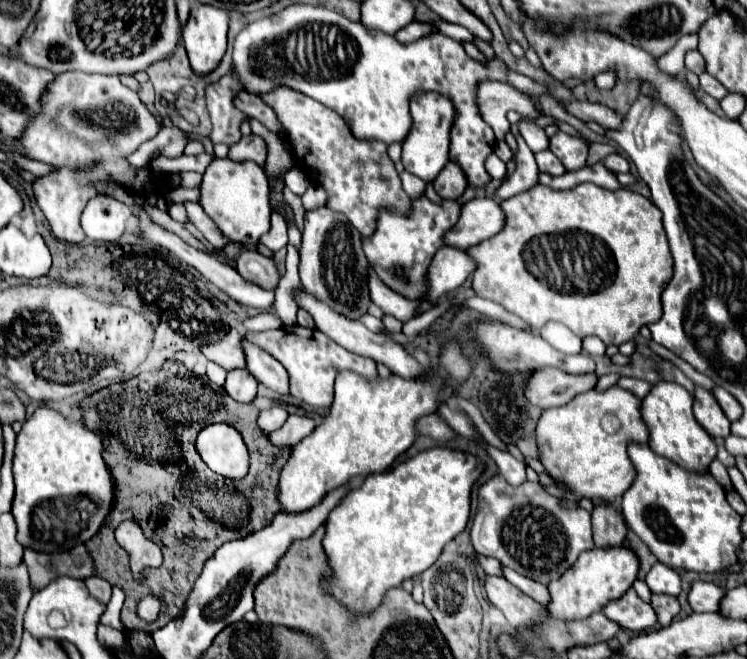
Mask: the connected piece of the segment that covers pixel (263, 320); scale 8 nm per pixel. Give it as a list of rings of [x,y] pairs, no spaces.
[[[267,312],[257,314],[257,316],[251,316],[251,318],[247,318],[247,320],[243,322],[243,328],[245,328],[245,330],[253,330],[253,332],[273,330],[273,328],[279,328],[279,326],[283,326],[281,320],[279,320],[277,316],[273,316],[273,314],[267,314]]]

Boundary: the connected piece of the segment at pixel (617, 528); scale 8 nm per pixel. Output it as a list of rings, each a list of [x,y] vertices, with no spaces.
[[[595,506],[595,510],[591,512],[591,522],[593,522],[593,542],[597,548],[623,546],[627,526],[619,508]]]

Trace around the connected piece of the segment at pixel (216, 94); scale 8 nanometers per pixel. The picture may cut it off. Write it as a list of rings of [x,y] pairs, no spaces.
[[[233,68],[217,82],[205,86],[205,100],[213,122],[213,130],[209,134],[211,144],[231,146],[241,138],[239,126],[243,120],[249,120],[249,116],[235,106],[235,98],[243,90],[245,84],[241,84],[241,78],[233,72]]]

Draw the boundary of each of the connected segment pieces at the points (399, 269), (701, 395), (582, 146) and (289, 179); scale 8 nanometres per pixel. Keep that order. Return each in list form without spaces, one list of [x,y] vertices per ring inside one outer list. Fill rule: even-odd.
[[[423,196],[413,200],[413,208],[407,216],[381,210],[375,234],[363,240],[365,256],[377,276],[395,292],[415,300],[417,290],[423,290],[423,276],[431,258],[443,246],[443,232],[459,218],[459,208],[461,206],[455,200],[445,200],[443,206],[437,206]]]
[[[697,386],[693,396],[695,396],[693,414],[695,414],[695,420],[705,428],[705,432],[711,438],[725,438],[725,436],[729,436],[731,434],[731,430],[729,430],[731,422],[723,414],[723,410],[717,404],[717,400],[713,398],[713,394],[709,390]]]
[[[561,130],[551,138],[549,150],[565,164],[567,170],[577,170],[587,164],[587,144]]]
[[[291,168],[287,174],[285,174],[285,186],[293,192],[293,194],[303,194],[309,186],[309,178],[307,174],[301,170],[301,168]]]

